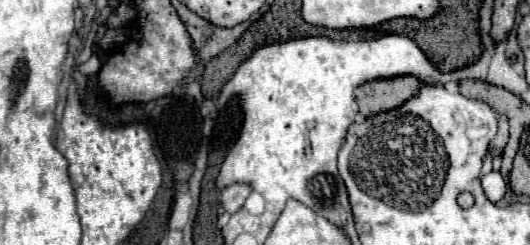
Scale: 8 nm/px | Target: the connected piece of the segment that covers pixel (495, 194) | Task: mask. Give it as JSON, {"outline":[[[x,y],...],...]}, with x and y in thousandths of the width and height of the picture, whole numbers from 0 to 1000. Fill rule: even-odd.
{"outline":[[[925,698],[921,714],[913,714],[913,722],[909,722],[909,763],[913,763],[917,804],[921,804],[928,829],[943,820],[943,812],[951,804],[951,788],[955,788],[955,739],[947,731],[943,698]]]}

